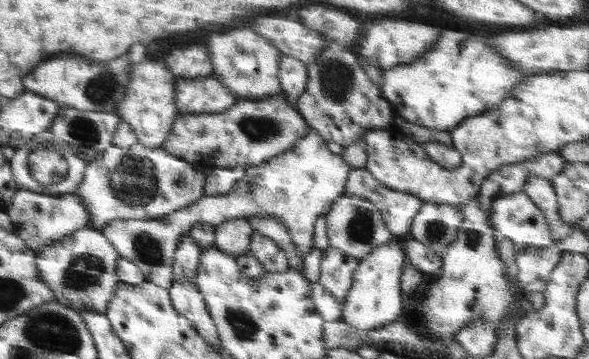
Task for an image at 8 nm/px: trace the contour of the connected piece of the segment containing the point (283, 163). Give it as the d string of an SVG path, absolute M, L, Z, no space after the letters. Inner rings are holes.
M307 124L306 133L304 136L301 136L301 140L297 141L291 150L277 155L274 160L248 168L245 176L239 179L235 186L233 186L233 189L226 195L205 196L195 201L195 203L183 207L181 210L165 215L164 218L154 220L116 219L111 221L107 227L103 227L101 234L109 239L111 245L117 250L121 258L128 259L139 267L146 281L166 290L174 283L172 263L175 259L176 247L181 243L181 235L189 233L195 223L209 223L209 225L216 227L219 223L225 223L229 219L247 220L258 216L275 218L287 227L295 248L299 250L301 256L305 257L311 251L314 244L313 225L315 221L321 214L329 212L333 201L343 193L350 173L350 166L342 159L341 155L331 153L326 144L322 137L317 134L317 131Z

